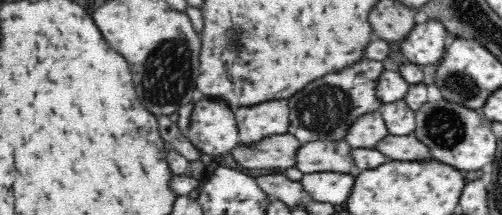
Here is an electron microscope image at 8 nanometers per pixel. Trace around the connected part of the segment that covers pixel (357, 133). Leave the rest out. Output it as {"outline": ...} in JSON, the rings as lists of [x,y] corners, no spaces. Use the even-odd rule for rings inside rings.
{"outline":[[[380,111],[362,116],[357,119],[345,136],[352,148],[373,148],[387,135],[389,129]]]}

